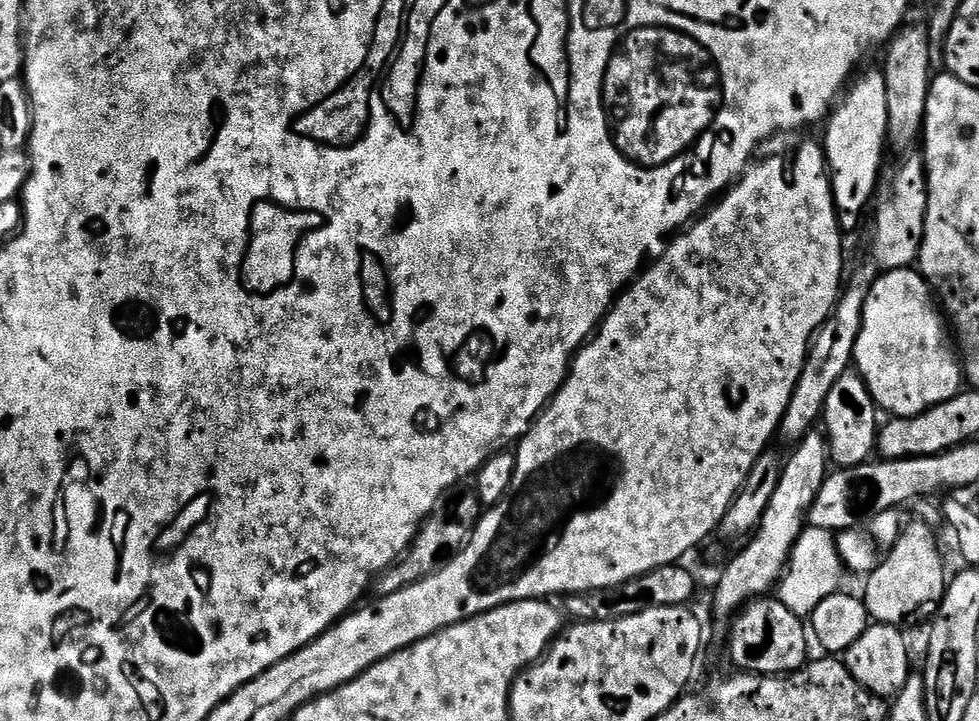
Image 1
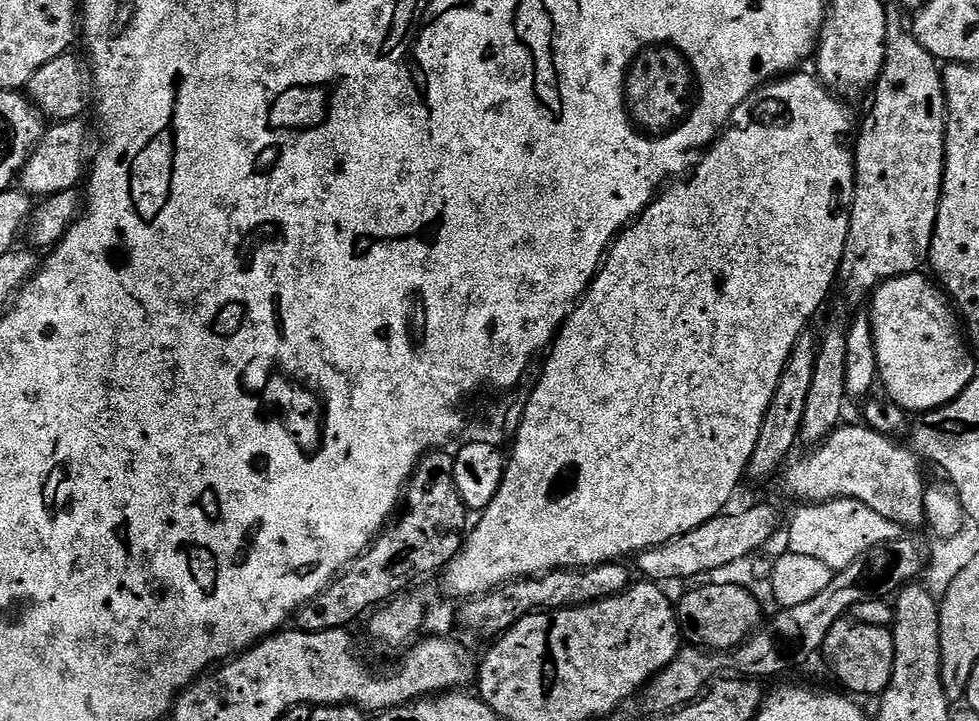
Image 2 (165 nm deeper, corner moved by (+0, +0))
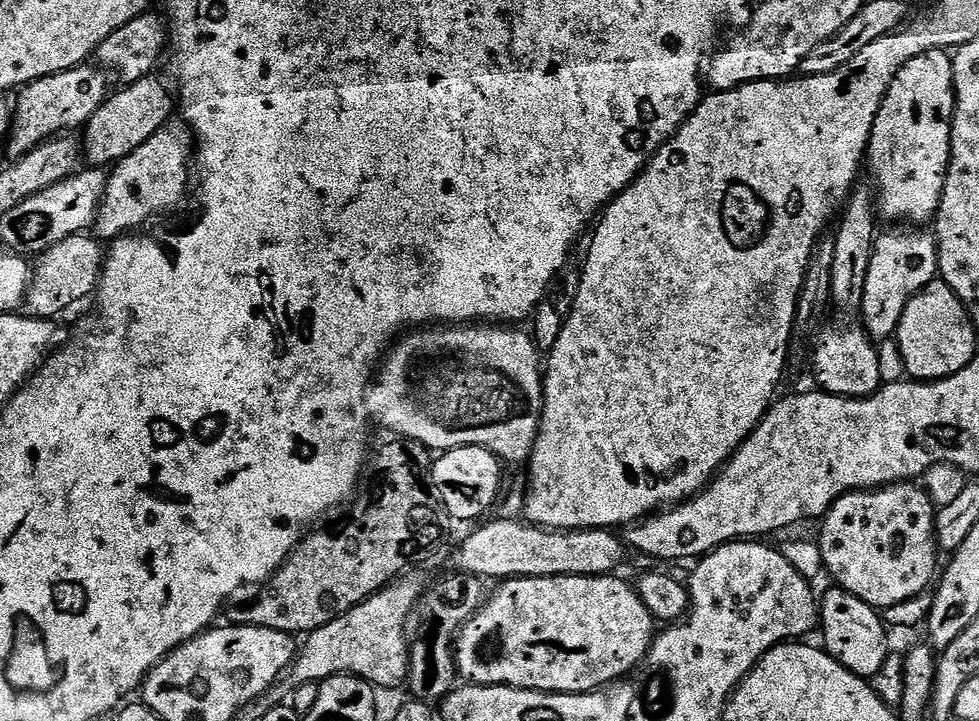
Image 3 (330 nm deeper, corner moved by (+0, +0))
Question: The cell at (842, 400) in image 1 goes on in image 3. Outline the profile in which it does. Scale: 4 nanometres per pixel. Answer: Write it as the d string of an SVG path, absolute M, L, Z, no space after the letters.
M892 226L889 232L881 231L876 237L876 245L870 258L870 271L866 274L866 290L862 290L862 306L858 313L862 318L862 327L874 342L880 340L891 341L896 335L898 326L902 322L902 310L924 289L931 280L937 279L940 271L938 262L938 250L936 249L936 238L931 231L920 226Z

